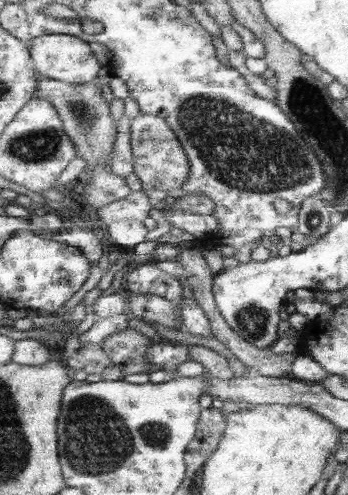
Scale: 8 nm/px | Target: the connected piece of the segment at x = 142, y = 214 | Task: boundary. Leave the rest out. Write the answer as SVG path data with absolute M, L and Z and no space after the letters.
M142 188L122 200L112 202L108 206L96 210L93 215L97 215L97 220L106 226L114 221L141 220L144 222L150 216L152 208L154 208L154 204Z

